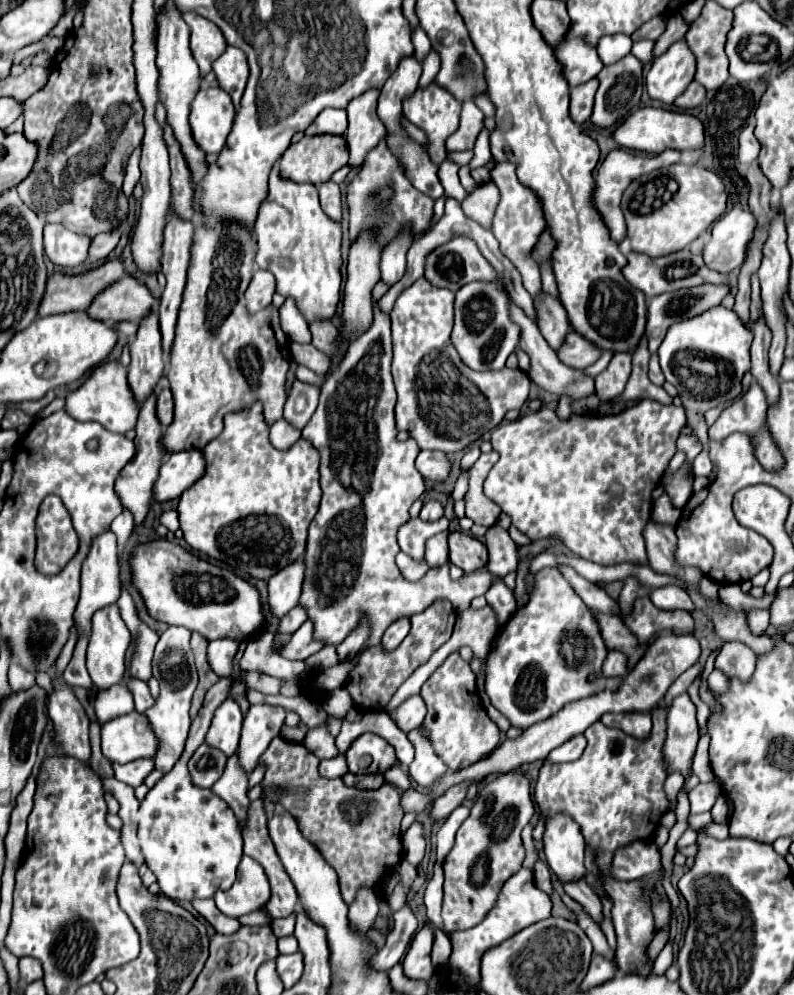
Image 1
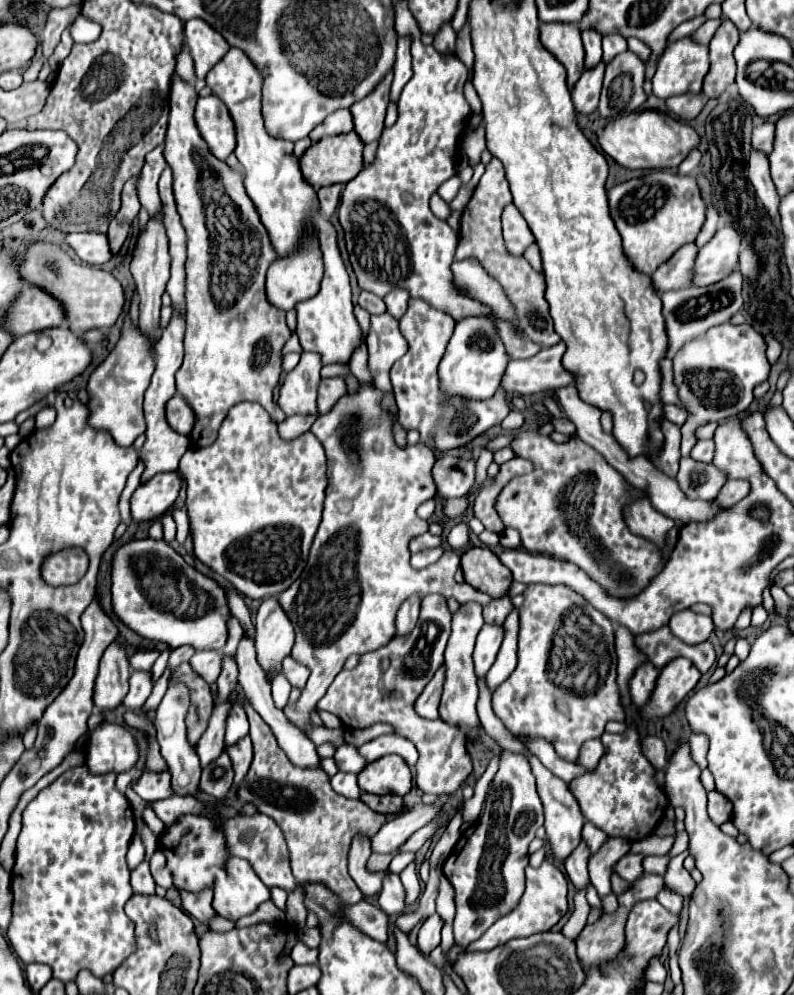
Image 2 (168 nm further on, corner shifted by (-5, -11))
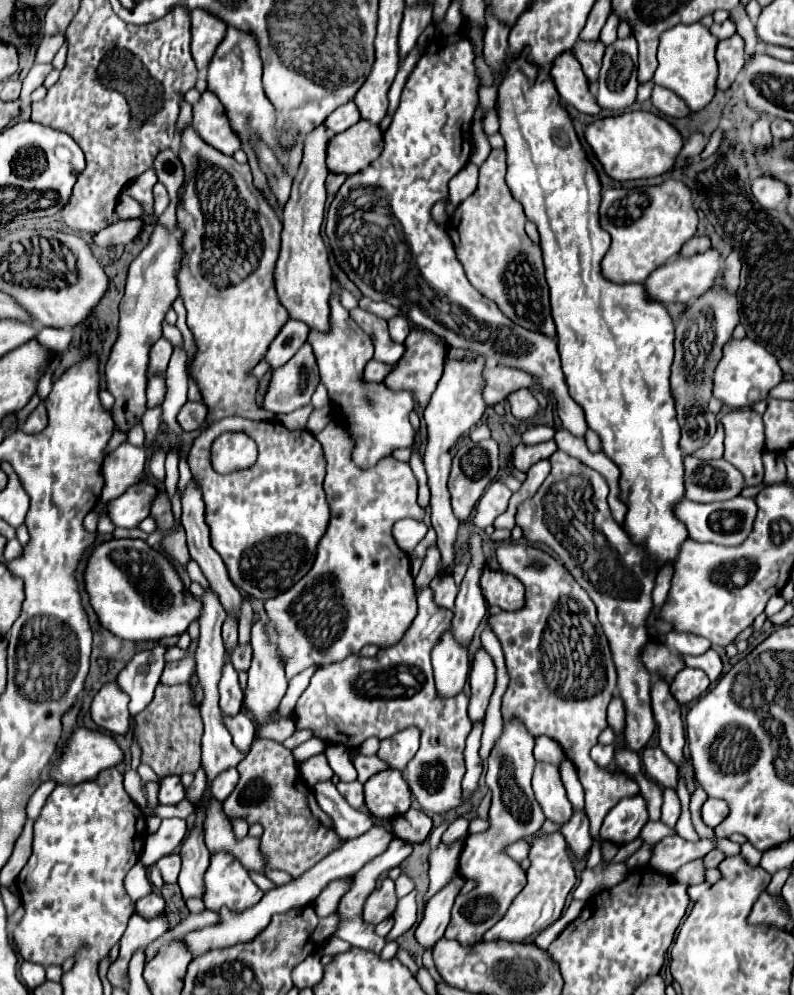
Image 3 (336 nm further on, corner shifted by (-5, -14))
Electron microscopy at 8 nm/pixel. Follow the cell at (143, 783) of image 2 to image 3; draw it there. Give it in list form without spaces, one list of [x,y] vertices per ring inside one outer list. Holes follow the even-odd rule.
[[[167,776],[159,782],[159,804],[177,804],[185,798],[185,788],[179,776]]]

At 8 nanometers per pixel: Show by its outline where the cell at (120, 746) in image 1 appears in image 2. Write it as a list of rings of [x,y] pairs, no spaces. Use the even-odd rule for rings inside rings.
[[[103,723],[89,735],[85,765],[91,769],[91,773],[125,773],[135,769],[137,761],[139,747],[127,727]]]

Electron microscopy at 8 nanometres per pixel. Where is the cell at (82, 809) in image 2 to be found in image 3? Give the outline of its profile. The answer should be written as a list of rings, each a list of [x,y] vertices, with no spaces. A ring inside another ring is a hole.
[[[107,768],[99,772],[95,780],[81,782],[77,786],[57,786],[49,794],[41,816],[35,822],[33,854],[17,878],[25,916],[13,932],[13,940],[21,958],[41,966],[61,966],[65,958],[75,956],[83,944],[89,944],[95,948],[99,960],[103,960],[111,946],[121,940],[127,920],[133,914],[131,900],[123,888],[123,878],[129,868],[137,864],[145,838],[145,814],[125,792],[123,774],[117,768]]]

